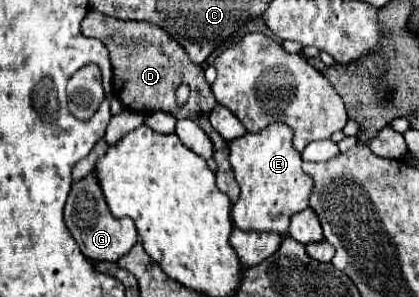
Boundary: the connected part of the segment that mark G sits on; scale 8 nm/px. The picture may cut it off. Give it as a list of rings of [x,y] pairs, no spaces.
[[[90,172],[88,176],[72,184],[68,202],[64,206],[64,222],[70,234],[74,236],[74,240],[78,242],[82,254],[94,262],[118,262],[138,242],[138,234],[130,218],[114,220],[114,216],[110,216],[110,210],[102,196],[102,188],[98,184],[96,172]]]

